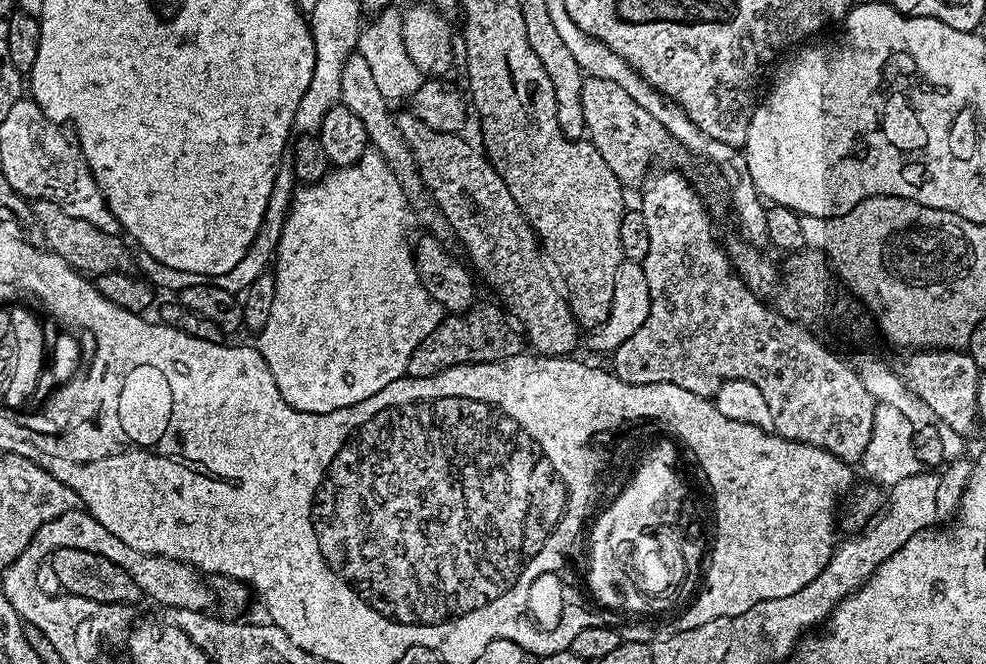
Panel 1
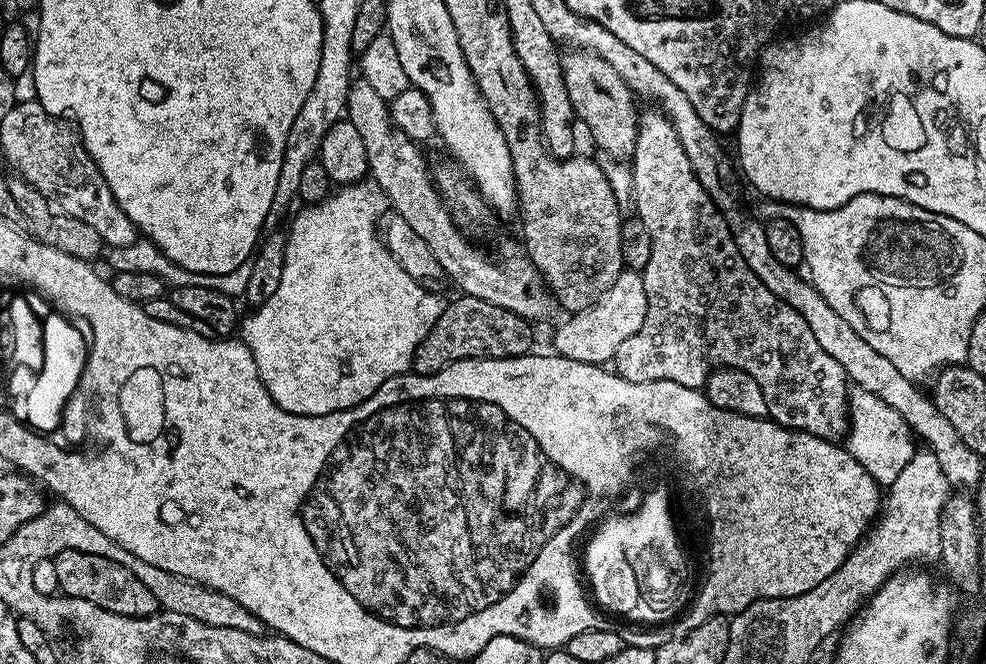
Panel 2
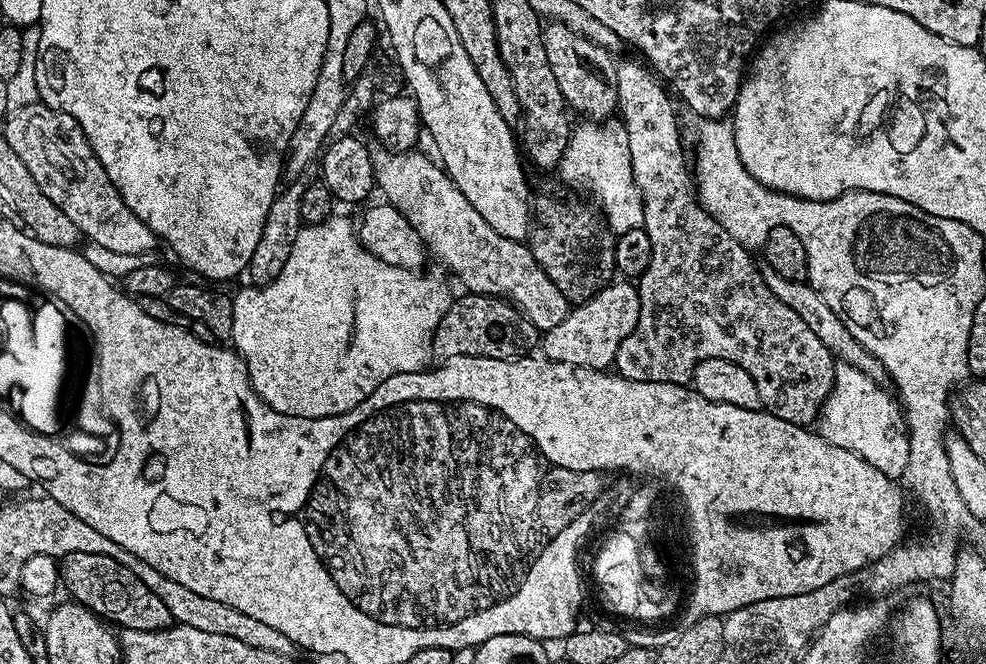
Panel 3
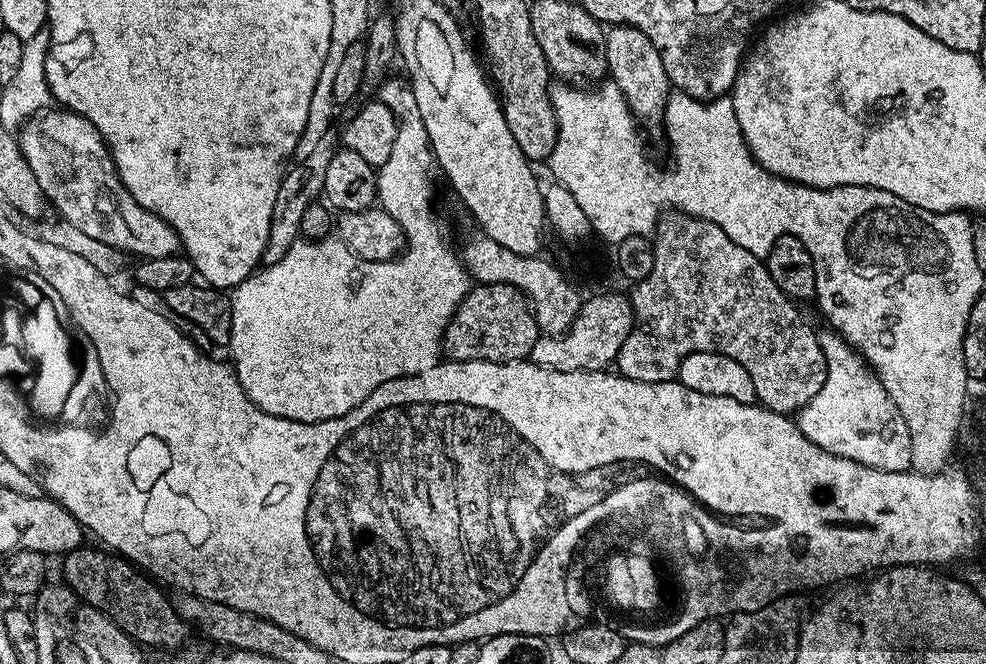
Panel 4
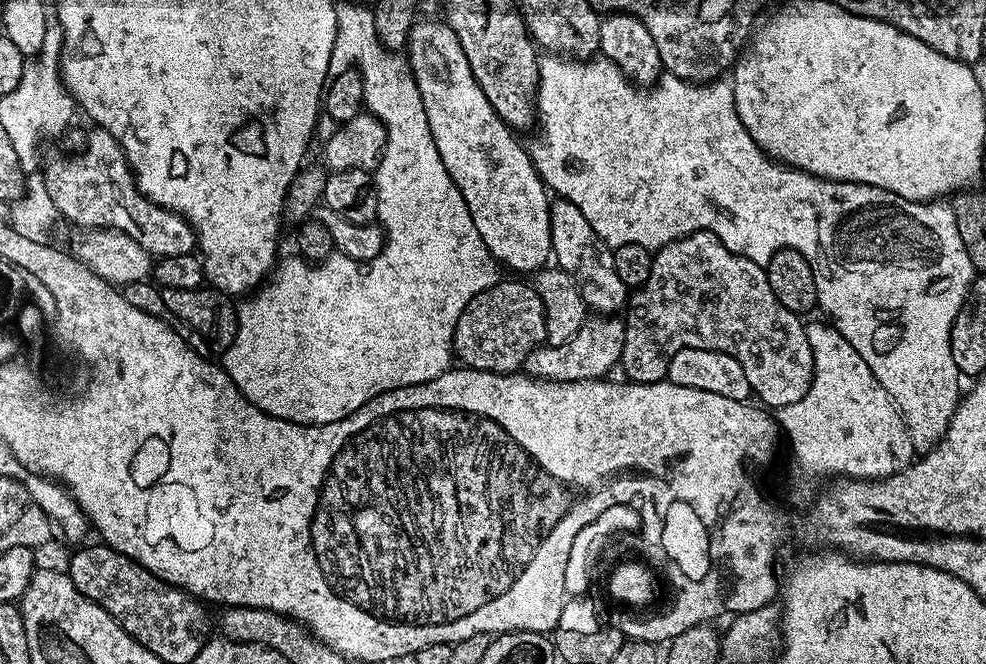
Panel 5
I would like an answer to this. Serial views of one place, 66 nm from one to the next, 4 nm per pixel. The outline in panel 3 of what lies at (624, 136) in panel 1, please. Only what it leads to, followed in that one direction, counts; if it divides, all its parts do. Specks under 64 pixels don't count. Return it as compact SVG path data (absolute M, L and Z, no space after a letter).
M548 22L543 25L544 45L546 46L546 58L550 58L550 70L554 70L554 79L558 81L558 90L562 90L562 98L569 109L578 112L585 112L585 117L596 122L604 122L608 116L617 111L618 90L616 89L616 65L613 53L596 45L589 38L582 34L575 33L574 30L561 22Z

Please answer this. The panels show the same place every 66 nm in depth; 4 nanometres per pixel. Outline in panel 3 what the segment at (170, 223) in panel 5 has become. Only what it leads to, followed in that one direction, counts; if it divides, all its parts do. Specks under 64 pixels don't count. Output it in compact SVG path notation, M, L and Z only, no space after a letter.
M37 102L15 109L3 124L2 135L6 142L10 142L14 154L22 158L42 194L46 194L46 198L50 198L50 202L74 222L83 237L121 254L146 254L155 249L158 238L150 226L126 206L122 194L118 194L102 162L98 162L94 150L88 145L80 123L70 118L70 114Z

